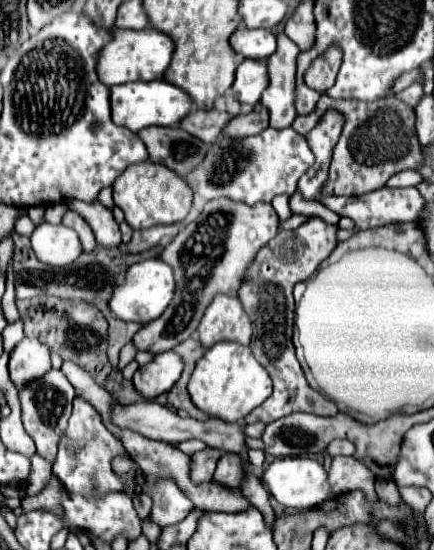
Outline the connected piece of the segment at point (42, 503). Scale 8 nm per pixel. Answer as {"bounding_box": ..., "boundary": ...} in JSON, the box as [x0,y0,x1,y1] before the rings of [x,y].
{"bounding_box":[21,475,61,514],"boundary":[[[53,475],[49,484],[39,496],[31,496],[31,498],[23,498],[23,500],[21,500],[23,512],[31,512],[31,510],[39,510],[39,508],[47,508],[47,510],[53,510],[55,514],[61,514],[61,506],[59,506],[59,498],[61,498],[61,494],[59,494],[59,490],[61,490],[61,483],[58,478]]]}

